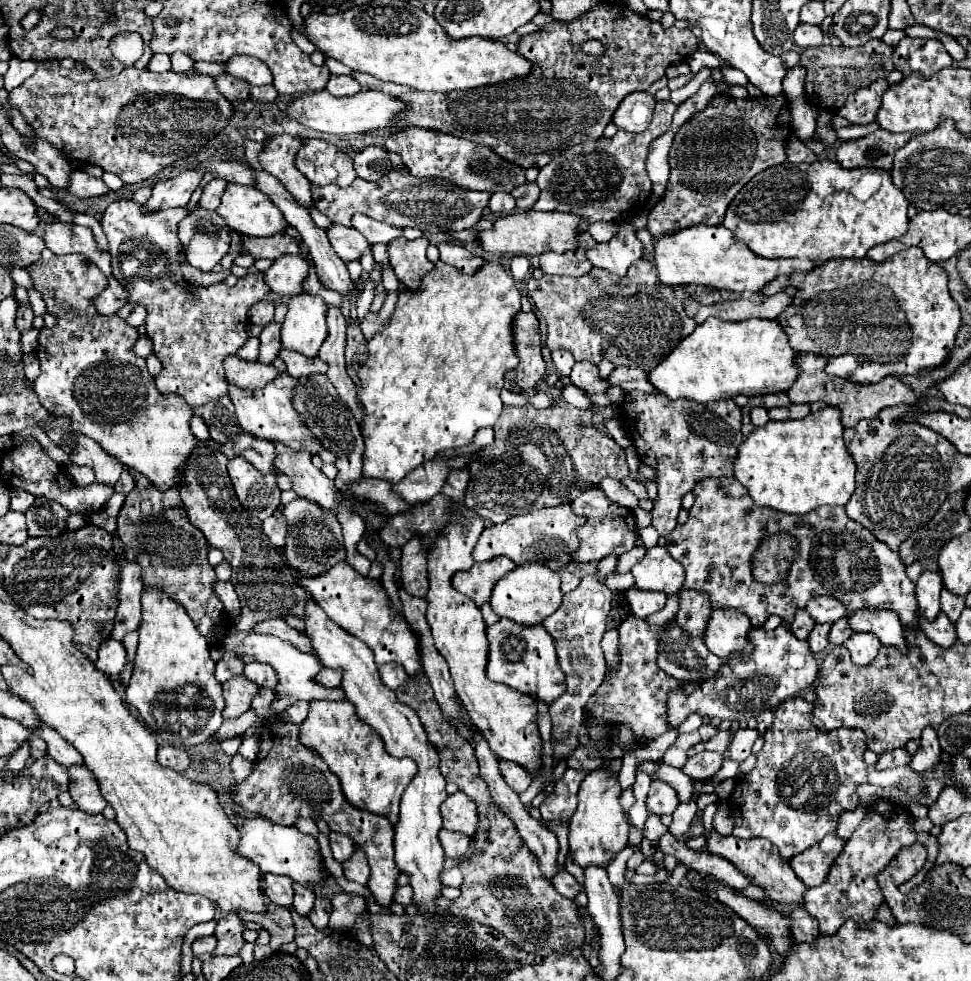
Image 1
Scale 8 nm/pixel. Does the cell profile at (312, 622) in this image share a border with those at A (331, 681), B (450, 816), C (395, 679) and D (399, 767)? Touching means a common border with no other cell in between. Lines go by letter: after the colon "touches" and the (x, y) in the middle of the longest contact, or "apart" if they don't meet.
A: touches (335, 668)
B: touches (440, 811)
C: touches (382, 681)
D: touches (387, 752)

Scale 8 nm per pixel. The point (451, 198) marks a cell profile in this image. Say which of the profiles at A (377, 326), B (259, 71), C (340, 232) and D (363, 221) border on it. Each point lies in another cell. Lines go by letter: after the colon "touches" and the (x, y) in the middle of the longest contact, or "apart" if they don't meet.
A: apart
B: apart
C: touches (341, 224)
D: touches (374, 219)

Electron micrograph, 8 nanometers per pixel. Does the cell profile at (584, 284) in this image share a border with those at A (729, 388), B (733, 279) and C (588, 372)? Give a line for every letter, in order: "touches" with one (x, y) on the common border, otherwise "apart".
A: touches (672, 350)
B: touches (656, 272)
C: touches (587, 360)

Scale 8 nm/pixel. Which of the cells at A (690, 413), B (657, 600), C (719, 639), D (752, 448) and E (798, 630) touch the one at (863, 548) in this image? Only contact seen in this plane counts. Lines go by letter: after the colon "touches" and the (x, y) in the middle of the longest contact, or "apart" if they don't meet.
A: touches (710, 477)
B: apart
C: touches (738, 610)
D: touches (750, 495)
E: touches (795, 616)

